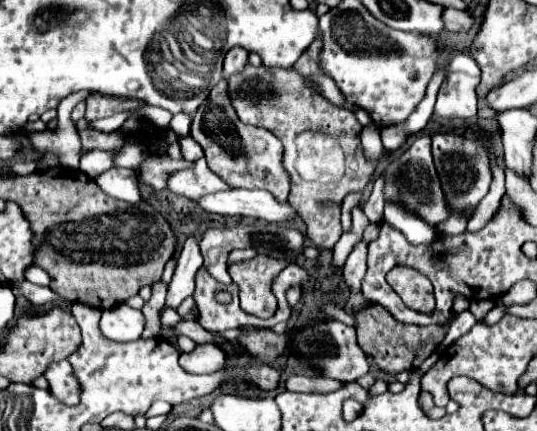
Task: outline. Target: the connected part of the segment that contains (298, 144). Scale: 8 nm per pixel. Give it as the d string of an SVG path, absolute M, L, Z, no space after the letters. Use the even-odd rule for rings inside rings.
M246 65L242 73L228 77L228 93L242 123L264 127L282 141L284 169L290 175L288 201L300 211L308 239L324 249L334 247L342 235L340 203L344 195L350 191L363 192L379 161L392 152L384 150L378 161L367 161L360 147L362 125L354 113L326 101L294 67L266 69L264 65ZM322 201L334 201L336 205L324 207Z

